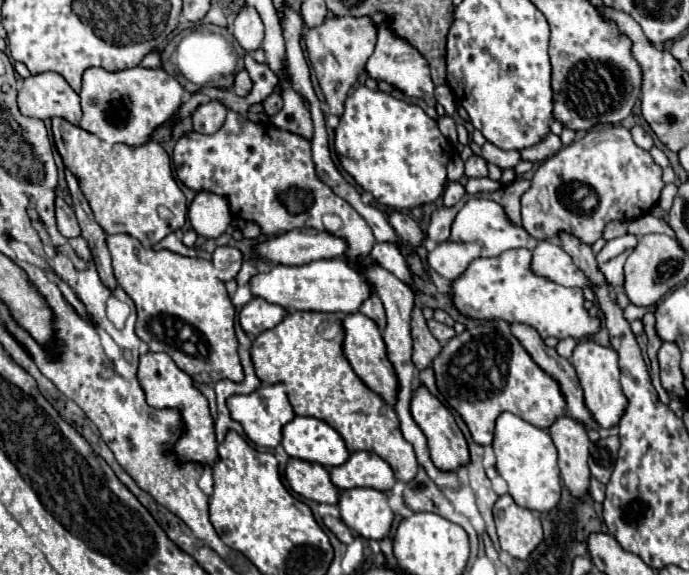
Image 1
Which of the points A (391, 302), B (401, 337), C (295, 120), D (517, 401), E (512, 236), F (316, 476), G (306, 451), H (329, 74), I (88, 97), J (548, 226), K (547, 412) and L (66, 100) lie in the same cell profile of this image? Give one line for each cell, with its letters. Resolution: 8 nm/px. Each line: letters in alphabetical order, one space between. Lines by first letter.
A B
C
D K
E
F
G
H
I
J
L

